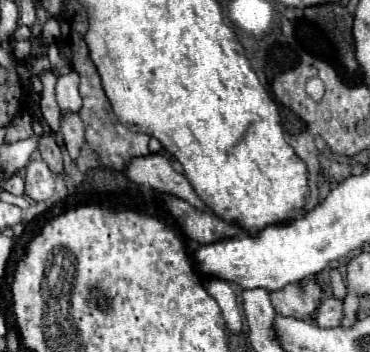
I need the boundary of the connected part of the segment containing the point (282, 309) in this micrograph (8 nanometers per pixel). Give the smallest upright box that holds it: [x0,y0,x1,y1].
[270,276,324,322]

